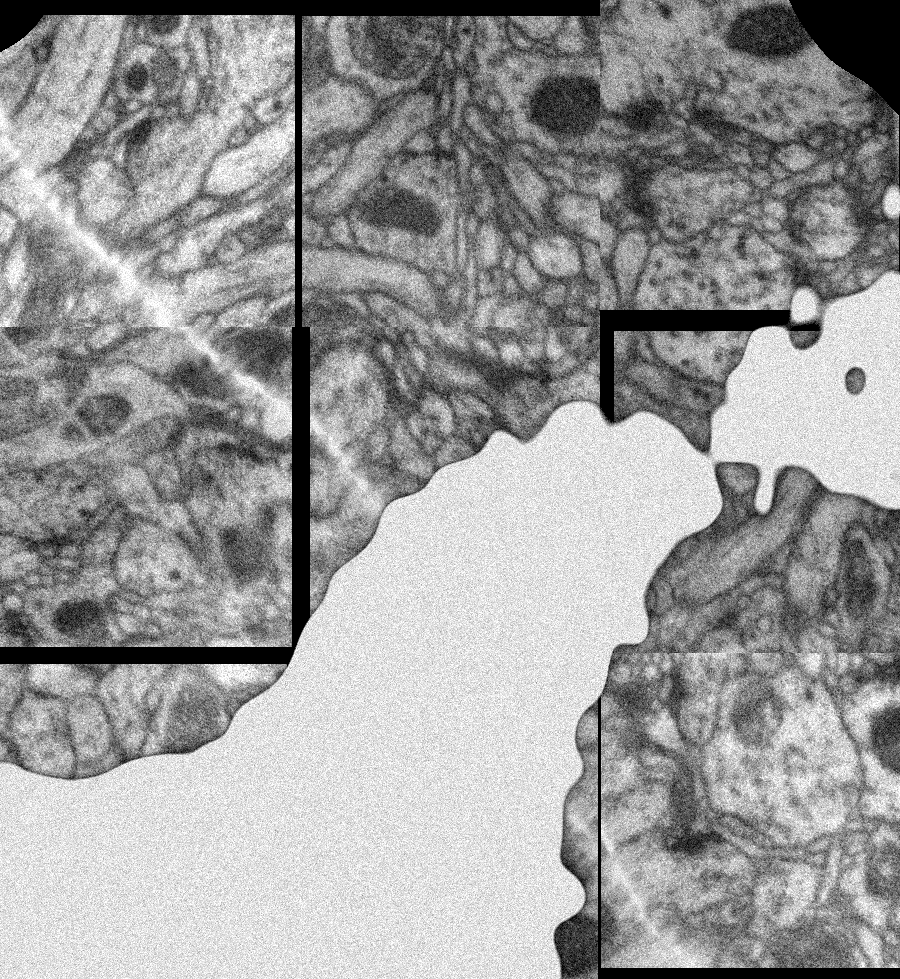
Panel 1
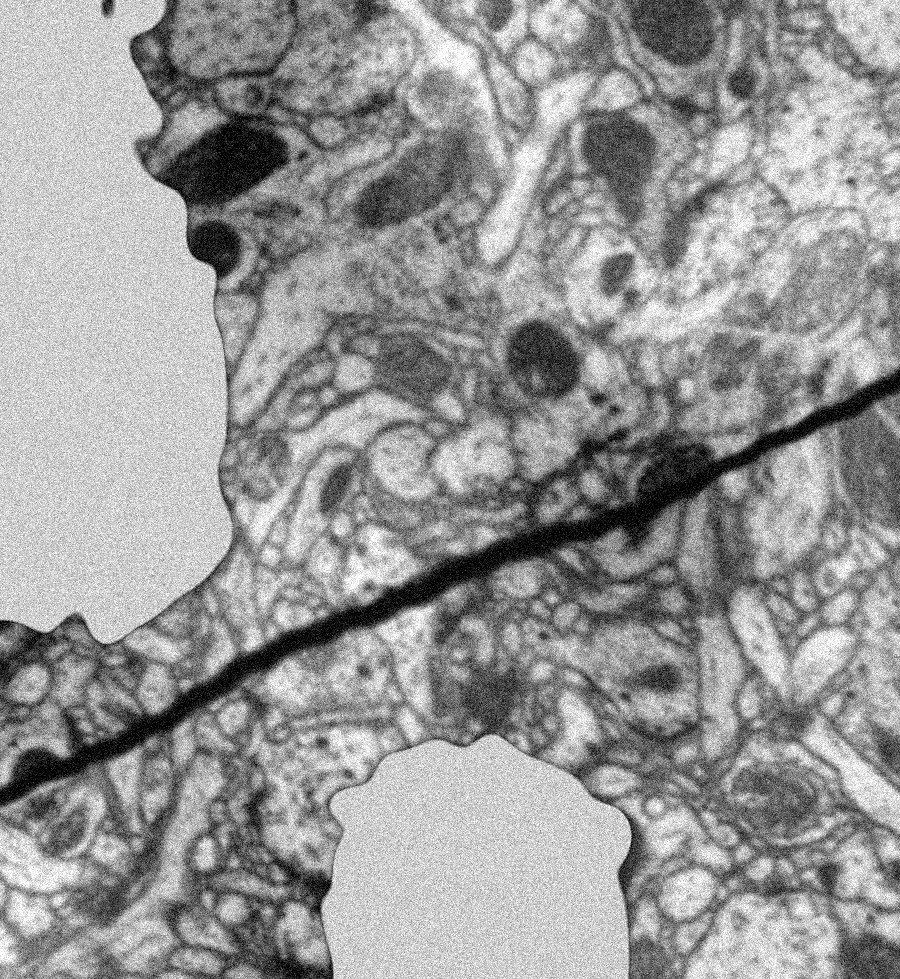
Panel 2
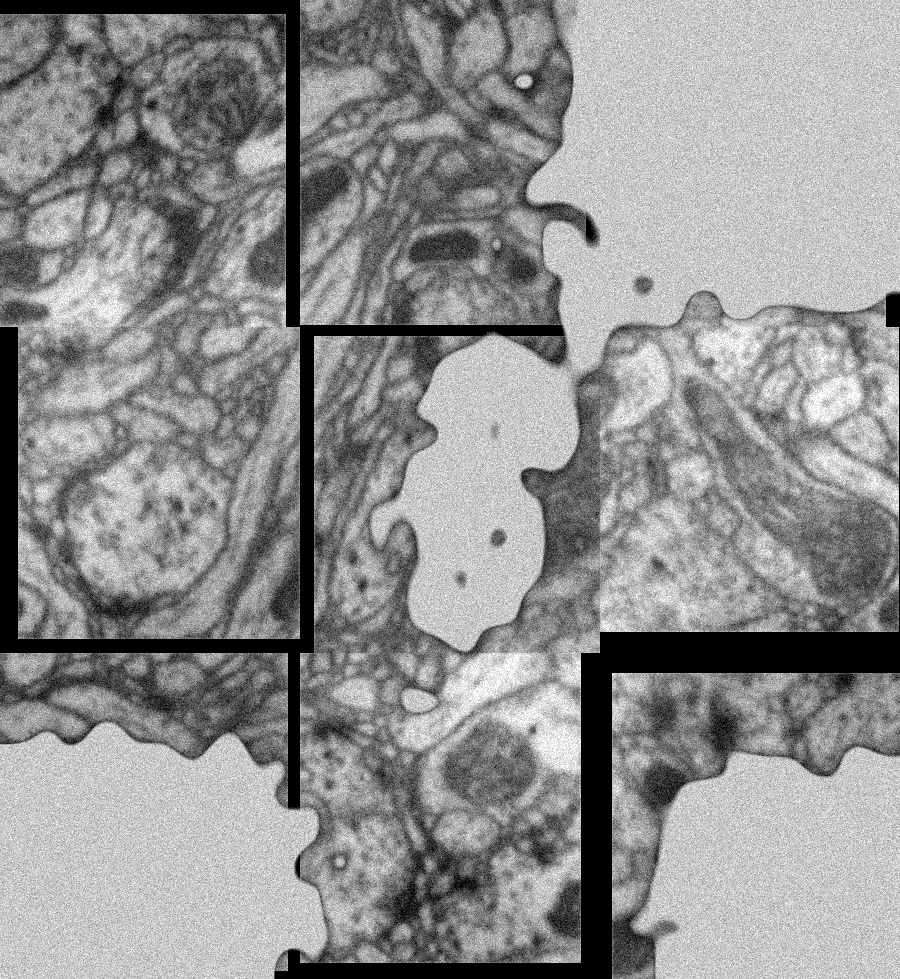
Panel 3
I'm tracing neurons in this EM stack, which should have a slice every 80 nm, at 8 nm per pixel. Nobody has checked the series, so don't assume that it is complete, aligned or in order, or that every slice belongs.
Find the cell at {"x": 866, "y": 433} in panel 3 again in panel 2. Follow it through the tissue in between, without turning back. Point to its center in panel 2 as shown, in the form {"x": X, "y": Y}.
{"x": 534, "y": 61}

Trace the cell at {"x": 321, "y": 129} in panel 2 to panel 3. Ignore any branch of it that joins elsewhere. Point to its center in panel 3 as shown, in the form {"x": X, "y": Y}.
{"x": 808, "y": 697}

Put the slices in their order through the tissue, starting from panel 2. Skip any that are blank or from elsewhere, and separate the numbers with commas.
2, 1, 3

